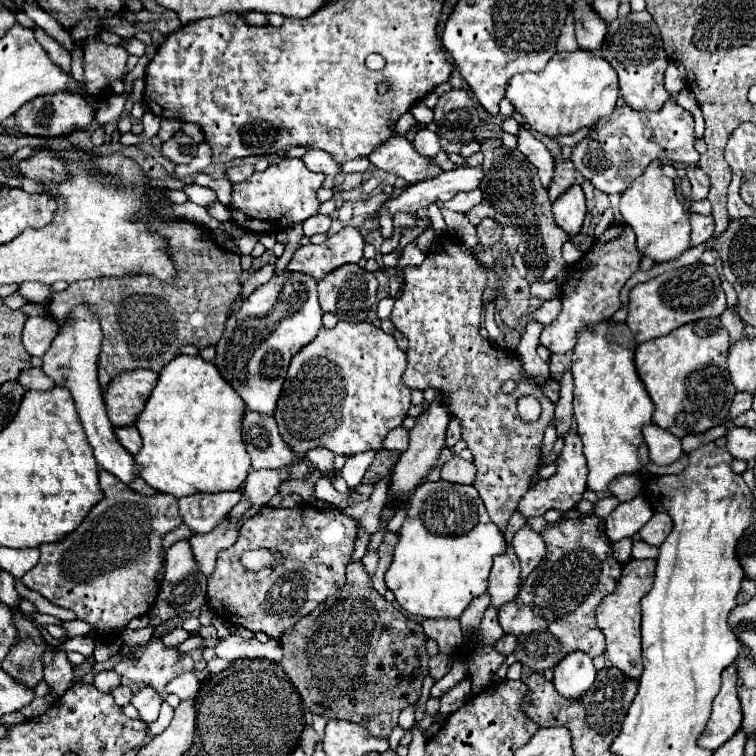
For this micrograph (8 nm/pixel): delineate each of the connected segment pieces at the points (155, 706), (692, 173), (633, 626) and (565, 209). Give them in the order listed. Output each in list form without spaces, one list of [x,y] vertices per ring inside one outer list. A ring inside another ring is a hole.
[[[143,687],[141,691],[137,691],[137,693],[133,695],[131,705],[135,705],[137,711],[143,711],[141,717],[143,717],[145,721],[153,721],[153,719],[157,717],[155,711],[159,711],[161,701],[163,701],[161,695],[159,695],[153,687]]]
[[[681,167],[681,169],[677,169],[677,175],[679,177],[689,177],[689,181],[691,181],[691,185],[693,185],[693,195],[691,195],[691,199],[693,201],[699,201],[699,199],[705,199],[707,197],[707,193],[709,193],[709,179],[705,177],[705,171],[701,169],[701,167],[693,167],[693,169],[685,169],[685,167]]]
[[[631,559],[623,565],[617,589],[597,605],[597,627],[607,639],[607,659],[621,669],[631,681],[637,681],[643,671],[641,663],[641,597],[651,591],[655,579],[655,559]]]
[[[573,183],[559,199],[553,203],[553,217],[561,229],[569,233],[569,237],[577,235],[581,231],[583,219],[585,219],[585,195],[579,183]]]

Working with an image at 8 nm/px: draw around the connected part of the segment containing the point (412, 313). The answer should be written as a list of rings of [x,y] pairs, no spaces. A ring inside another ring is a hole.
[[[449,237],[431,251],[435,257],[425,257],[419,267],[405,267],[403,293],[395,301],[391,321],[409,339],[409,365],[403,373],[403,383],[409,389],[435,389],[441,405],[451,417],[461,421],[463,439],[473,453],[477,477],[473,487],[479,491],[491,521],[503,529],[511,513],[517,509],[519,499],[529,489],[531,475],[541,457],[541,441],[547,423],[553,419],[555,403],[549,401],[541,387],[525,379],[519,357],[493,345],[479,335],[483,287],[487,273],[481,263],[471,257],[471,251]],[[435,263],[443,263],[443,275]],[[513,379],[517,385],[513,393],[503,393],[501,383]],[[521,395],[535,395],[541,401],[541,417],[537,423],[523,423],[517,417],[515,401]]]

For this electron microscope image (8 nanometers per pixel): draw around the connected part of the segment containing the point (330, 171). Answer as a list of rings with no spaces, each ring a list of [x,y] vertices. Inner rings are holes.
[[[309,149],[307,155],[303,157],[303,163],[305,163],[311,171],[323,173],[323,175],[335,177],[335,175],[343,173],[343,171],[341,171],[341,165],[337,165],[337,163],[333,161],[333,157],[329,157],[329,153],[323,153],[323,151],[319,151],[319,149]]]

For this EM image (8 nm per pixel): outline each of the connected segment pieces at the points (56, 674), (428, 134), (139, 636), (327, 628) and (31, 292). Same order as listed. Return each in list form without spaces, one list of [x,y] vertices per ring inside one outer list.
[[[65,651],[58,652],[53,662],[45,667],[43,679],[51,687],[50,694],[54,698],[61,698],[61,695],[67,691],[67,687],[74,685],[73,668],[74,665],[67,659]]]
[[[419,129],[412,143],[416,151],[425,157],[435,157],[439,153],[439,137],[429,129]]]
[[[147,625],[147,627],[139,629],[139,631],[127,629],[125,633],[121,633],[121,639],[123,639],[123,643],[127,643],[127,645],[141,645],[141,643],[147,643],[153,633],[155,633],[155,627],[153,627],[153,625]]]
[[[353,561],[347,565],[347,581],[343,589],[303,617],[293,629],[283,633],[281,645],[285,655],[281,665],[311,713],[327,719],[353,721],[369,729],[375,737],[389,739],[401,709],[413,705],[421,697],[421,681],[429,671],[425,641],[427,637],[423,635],[421,625],[395,609],[393,603],[385,601],[385,597],[373,589],[363,563]]]
[[[21,283],[17,293],[29,303],[39,303],[39,305],[47,303],[51,297],[51,289],[45,283]]]

